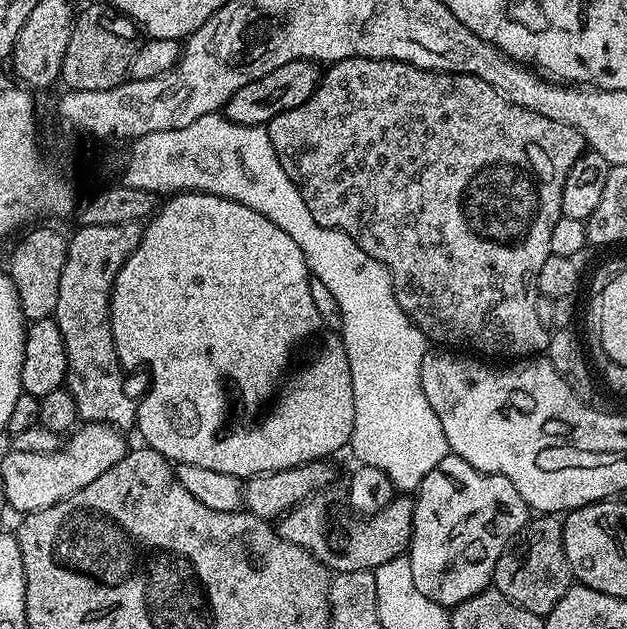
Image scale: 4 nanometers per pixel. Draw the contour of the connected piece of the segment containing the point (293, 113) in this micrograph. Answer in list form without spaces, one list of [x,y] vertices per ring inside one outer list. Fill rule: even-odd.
[[[354,56],[348,60],[334,61],[328,68],[331,69],[328,72],[326,69],[320,75],[319,85],[313,90],[310,98],[305,102],[301,102],[301,106],[297,106],[293,110],[285,110],[281,114],[277,114],[265,126],[269,134],[269,142],[273,142],[273,150],[277,150],[277,158],[281,162],[281,166],[285,166],[285,174],[289,174],[289,178],[297,186],[297,190],[301,194],[309,214],[313,214],[313,218],[321,226],[336,228],[345,234],[349,234],[349,238],[353,238],[353,242],[357,242],[357,246],[361,250],[365,250],[365,254],[369,254],[374,260],[386,266],[389,270],[389,278],[393,282],[393,294],[397,298],[401,310],[405,310],[407,317],[423,331],[428,341],[435,343],[436,340],[439,343],[436,345],[450,346],[455,350],[466,350],[468,353],[478,354],[483,358],[499,358],[495,356],[507,356],[503,358],[531,358],[536,354],[546,353],[549,328],[548,325],[538,320],[537,306],[535,305],[535,297],[537,295],[535,279],[541,270],[541,265],[545,263],[545,258],[549,258],[552,255],[549,237],[553,234],[553,226],[557,226],[560,216],[563,215],[561,210],[561,190],[565,186],[565,178],[569,174],[569,170],[573,170],[573,162],[577,162],[577,158],[582,156],[585,151],[585,141],[582,134],[577,130],[573,130],[573,126],[565,126],[561,122],[553,122],[553,118],[541,118],[541,114],[533,114],[533,110],[525,110],[521,106],[510,104],[504,96],[497,94],[497,90],[493,90],[493,86],[489,86],[489,82],[481,82],[481,78],[470,76],[469,74],[461,74],[460,72],[426,72],[424,68],[418,68],[405,62],[374,60],[373,58],[361,58],[360,56]]]

